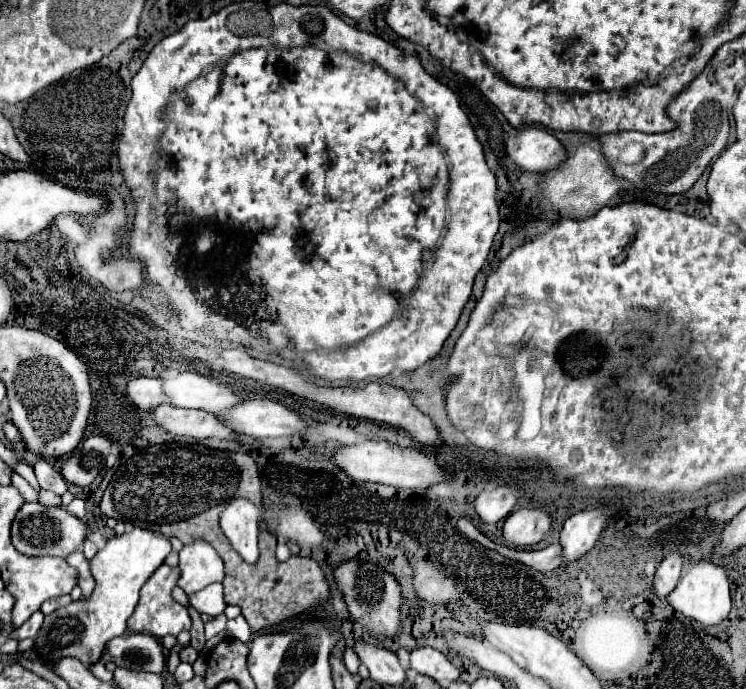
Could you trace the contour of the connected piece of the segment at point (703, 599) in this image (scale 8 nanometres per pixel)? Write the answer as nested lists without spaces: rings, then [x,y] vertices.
[[[700,560],[686,570],[678,582],[678,586],[670,592],[670,600],[674,610],[682,612],[688,618],[698,620],[700,624],[714,626],[720,624],[728,612],[730,612],[730,578],[724,570],[724,566],[718,566],[710,560]]]

